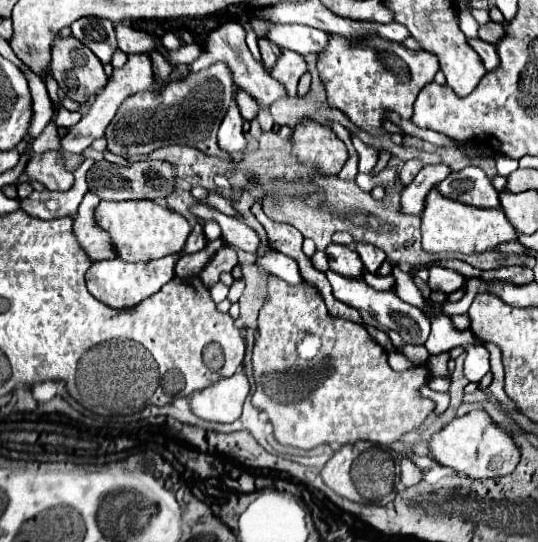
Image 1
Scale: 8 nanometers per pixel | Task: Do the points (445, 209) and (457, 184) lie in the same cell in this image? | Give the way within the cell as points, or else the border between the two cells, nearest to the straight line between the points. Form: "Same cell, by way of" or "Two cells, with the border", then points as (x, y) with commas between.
Two cells, with the border (434, 189), (437, 189), (441, 196), (464, 205), (482, 209), (500, 208)

